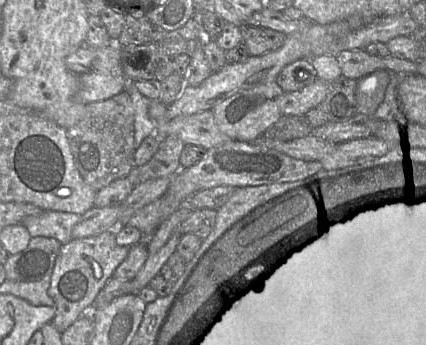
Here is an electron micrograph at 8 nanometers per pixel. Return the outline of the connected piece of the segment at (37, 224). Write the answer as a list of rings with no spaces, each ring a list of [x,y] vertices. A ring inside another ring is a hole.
[[[43,211],[40,215],[27,216],[22,224],[32,237],[44,236],[57,239],[61,244],[71,241],[72,229],[81,215],[63,211]]]

